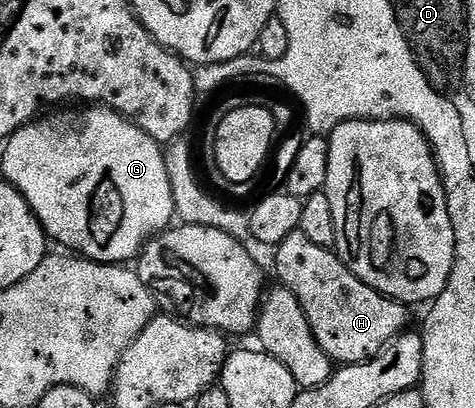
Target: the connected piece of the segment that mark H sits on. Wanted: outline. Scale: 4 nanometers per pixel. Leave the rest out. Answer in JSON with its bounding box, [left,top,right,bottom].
[276,232,410,364]

